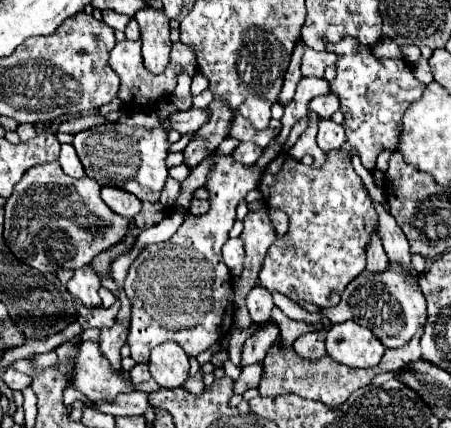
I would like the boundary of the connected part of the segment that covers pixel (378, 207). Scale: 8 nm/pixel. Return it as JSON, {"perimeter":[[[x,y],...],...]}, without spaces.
{"perimeter":[[[373,203],[375,211],[377,211],[377,233],[383,241],[385,253],[389,257],[389,261],[399,263],[401,267],[407,267],[407,271],[411,271],[417,277],[417,271],[411,265],[411,253],[407,247],[407,239],[403,235],[403,231],[399,231],[395,219],[391,219],[391,215],[385,211],[385,207],[381,203]]]}

